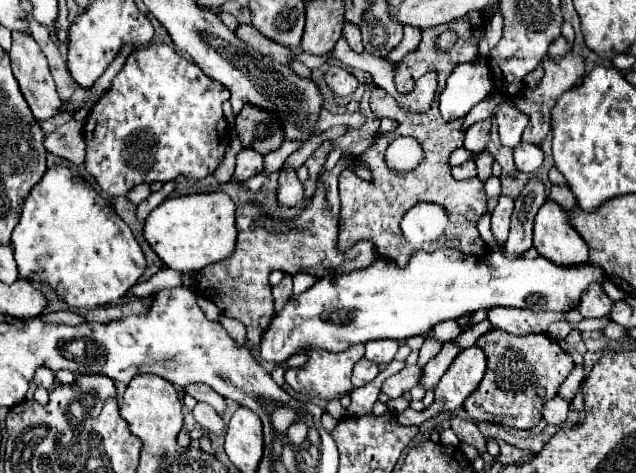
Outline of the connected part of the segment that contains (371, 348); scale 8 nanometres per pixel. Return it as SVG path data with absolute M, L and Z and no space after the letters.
M388 339L386 341L370 341L370 343L366 343L366 359L378 363L380 367L386 367L394 359L398 345L400 343L394 343Z

